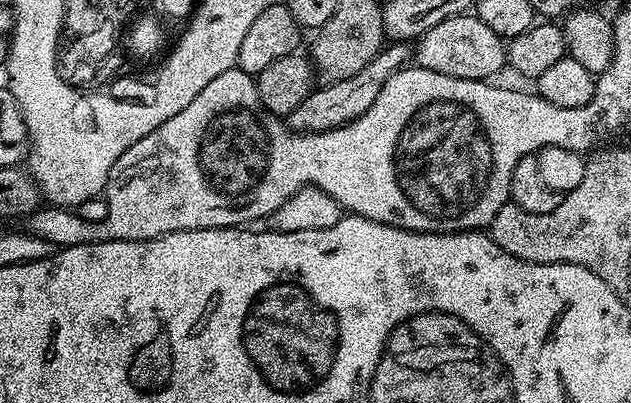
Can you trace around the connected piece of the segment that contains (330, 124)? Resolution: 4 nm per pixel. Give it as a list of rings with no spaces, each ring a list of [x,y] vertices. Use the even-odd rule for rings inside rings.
[[[387,43],[383,50],[377,54],[372,61],[365,63],[357,75],[349,75],[349,79],[332,81],[320,84],[311,90],[311,94],[300,103],[298,107],[293,107],[293,111],[285,118],[287,128],[295,133],[324,133],[333,131],[337,127],[356,121],[358,117],[366,117],[369,107],[381,95],[381,91],[387,87],[389,79],[394,73],[400,72],[403,65],[413,57],[413,49],[407,43]]]

